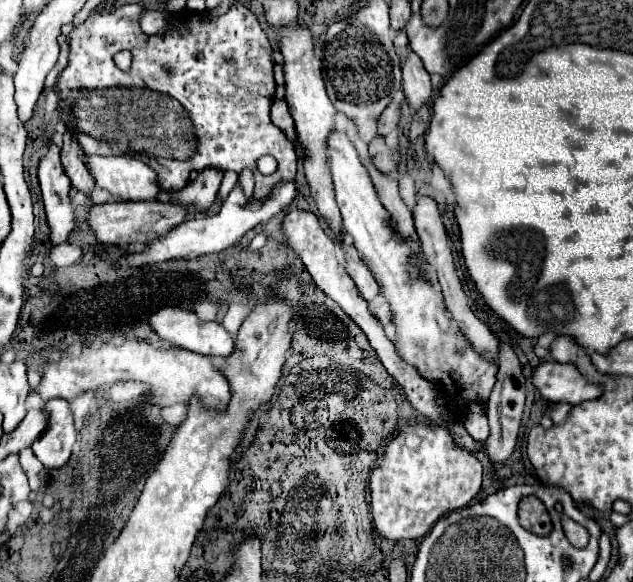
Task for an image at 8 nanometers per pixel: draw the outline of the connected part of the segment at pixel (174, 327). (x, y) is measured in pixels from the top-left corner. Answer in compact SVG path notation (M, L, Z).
M162 307L156 313L152 313L148 317L152 331L160 337L170 341L172 345L184 347L188 351L194 353L202 353L202 355L218 355L218 357L226 357L234 351L234 339L232 335L216 321L202 321L196 313L192 311L184 311L180 307Z

